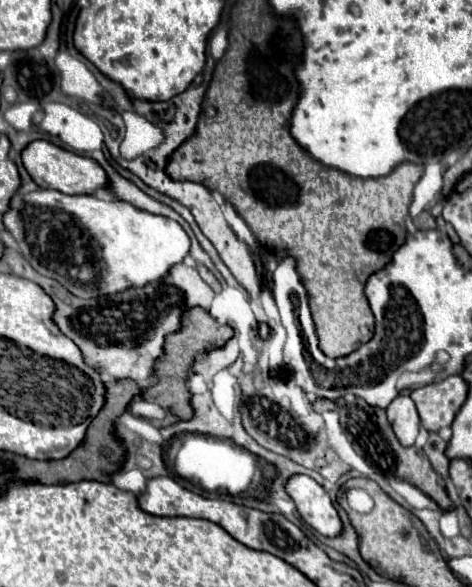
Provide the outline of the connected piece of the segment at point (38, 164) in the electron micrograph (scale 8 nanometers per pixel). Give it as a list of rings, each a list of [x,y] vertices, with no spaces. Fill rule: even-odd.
[[[35,139],[29,145],[25,145],[25,149],[21,151],[21,161],[23,161],[23,167],[27,169],[27,173],[31,175],[31,179],[39,187],[45,187],[45,189],[57,189],[61,193],[77,195],[77,193],[103,191],[107,185],[105,171],[93,159],[75,155],[75,153],[65,151],[49,141],[43,141],[43,139]]]

